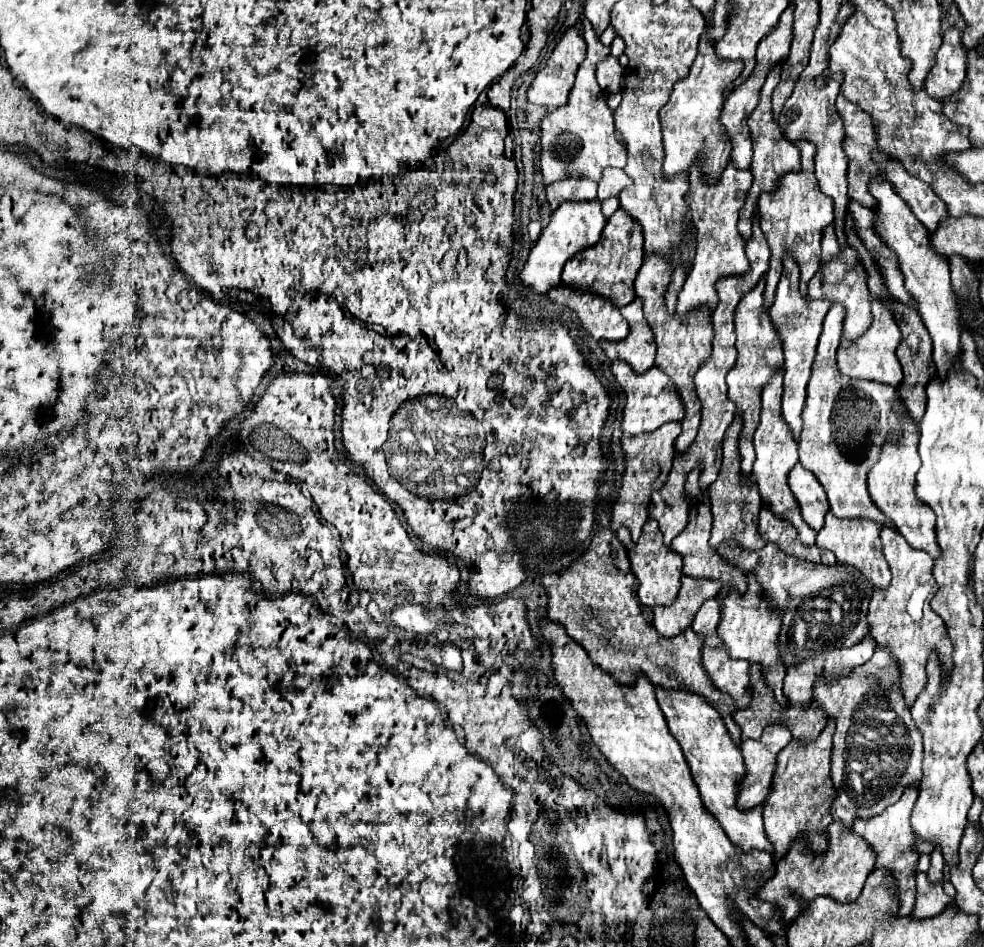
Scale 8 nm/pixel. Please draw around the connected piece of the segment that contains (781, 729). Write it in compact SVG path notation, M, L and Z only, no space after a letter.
M771 724L763 730L759 740L745 740L741 752L745 758L747 776L741 780L737 804L741 810L751 810L765 802L773 786L773 772L777 766L777 754L791 740L791 732L783 724Z

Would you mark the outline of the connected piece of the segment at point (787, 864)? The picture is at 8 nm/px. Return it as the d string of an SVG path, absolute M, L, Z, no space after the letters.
M831 824L829 826L829 848L823 852L823 856L815 856L811 848L807 846L807 840L803 836L797 838L797 842L791 844L789 852L777 862L777 874L765 882L765 888L757 890L757 896L761 900L775 902L785 912L785 920L791 922L801 912L801 902L811 902L817 896L831 896L839 902L855 900L861 894L861 888L873 870L873 848L861 840L851 828L843 824Z

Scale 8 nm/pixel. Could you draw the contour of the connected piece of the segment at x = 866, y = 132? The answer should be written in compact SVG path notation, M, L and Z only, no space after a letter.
M841 94L837 96L837 110L839 110L839 114L841 114L843 122L845 122L845 132L847 132L843 148L845 148L845 152L849 156L849 172L847 172L847 176L849 176L849 198L857 200L859 204L865 204L867 208L873 208L873 204L877 200L873 200L873 196L869 196L869 180L873 176L883 176L883 170L871 158L875 152L879 152L875 132L873 132L873 118L865 110L857 108L857 104L853 104L849 98L845 98Z

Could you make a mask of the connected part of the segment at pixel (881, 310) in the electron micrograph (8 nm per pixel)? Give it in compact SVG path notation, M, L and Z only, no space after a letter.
M873 302L873 324L869 326L869 330L859 336L857 340L841 340L839 350L837 350L837 364L841 374L851 376L851 378L865 378L865 380L877 380L889 386L899 386L903 380L903 372L901 372L901 364L895 356L897 344L901 342L901 332L899 326L895 322L893 312L889 312L887 306L883 306L881 302Z

